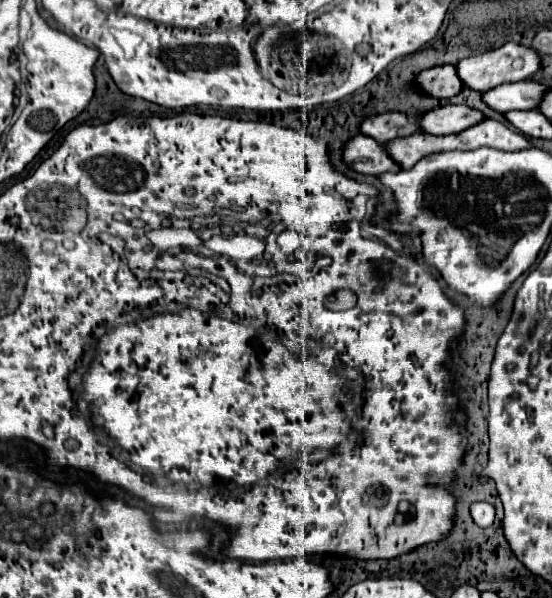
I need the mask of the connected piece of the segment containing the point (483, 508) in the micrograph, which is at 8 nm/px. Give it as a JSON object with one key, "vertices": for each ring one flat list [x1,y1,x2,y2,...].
{"vertices":[[472,503,470,515,478,527,490,527,494,523,494,507,488,503]]}

